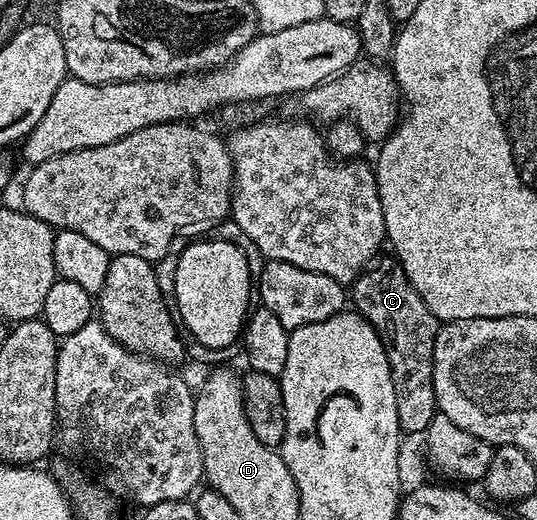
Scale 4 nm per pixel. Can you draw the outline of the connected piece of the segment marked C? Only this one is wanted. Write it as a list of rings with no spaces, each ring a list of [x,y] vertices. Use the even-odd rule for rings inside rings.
[[[386,256],[363,269],[352,283],[352,305],[354,301],[353,308],[378,332],[388,355],[392,383],[399,393],[398,422],[403,434],[422,435],[438,413],[434,390],[434,344],[440,322],[436,315],[432,315],[432,311],[428,311],[428,303],[420,299],[416,287],[408,283],[408,275],[404,275],[404,267],[400,262],[393,256]]]

